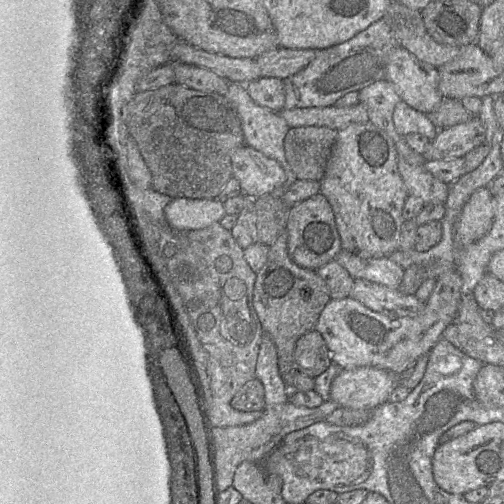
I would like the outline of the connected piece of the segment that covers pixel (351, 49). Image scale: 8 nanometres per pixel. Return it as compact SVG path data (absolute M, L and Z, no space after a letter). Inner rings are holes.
M382 18L343 43L317 50L315 58L305 68L283 80L284 108L292 110L333 106L343 95L360 91L385 79L388 56L397 45L390 25Z

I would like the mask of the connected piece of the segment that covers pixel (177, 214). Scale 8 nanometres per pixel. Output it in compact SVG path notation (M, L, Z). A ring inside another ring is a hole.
M173 198L164 209L166 221L174 228L189 231L206 228L226 215L219 199Z

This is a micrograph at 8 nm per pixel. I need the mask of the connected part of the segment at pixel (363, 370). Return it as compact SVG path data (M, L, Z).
M372 366L341 369L332 382L330 400L344 408L375 409L388 402L390 394L399 385L399 375L386 369Z

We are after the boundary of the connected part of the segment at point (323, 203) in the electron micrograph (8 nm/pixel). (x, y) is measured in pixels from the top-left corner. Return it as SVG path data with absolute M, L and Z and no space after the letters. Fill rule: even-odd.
M320 193L288 208L285 230L288 236L288 254L293 262L303 268L316 271L335 260L342 250L334 212L328 200Z

